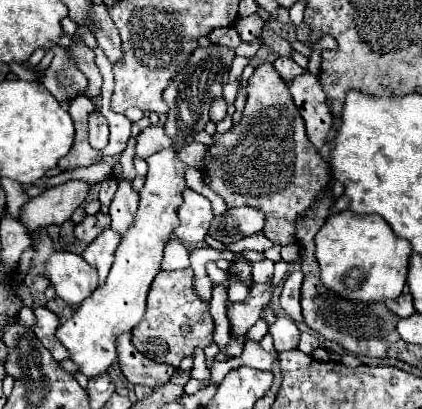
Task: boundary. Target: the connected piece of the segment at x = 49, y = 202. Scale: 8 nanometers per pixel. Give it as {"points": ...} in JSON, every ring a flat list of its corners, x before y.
{"points":[[70,180,62,186,48,188,40,196,30,198,20,210,20,222,36,232,50,224,64,224,72,218,74,210,80,208,88,198,88,186,82,180]]}

